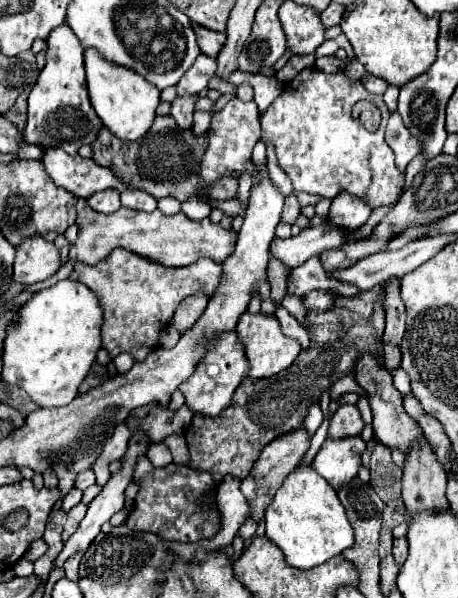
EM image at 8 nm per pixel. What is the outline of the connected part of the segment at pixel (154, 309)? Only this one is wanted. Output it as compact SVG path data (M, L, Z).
M124 248L112 250L112 254L100 260L96 266L76 262L74 272L82 284L96 292L104 308L102 346L112 358L116 358L120 352L128 352L134 356L134 360L144 360L144 356L158 346L162 328L168 326L174 310L184 298L198 292L214 296L222 280L222 264L208 258L184 268L166 268Z

